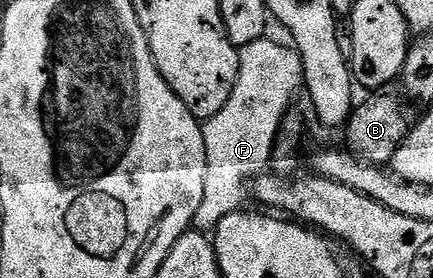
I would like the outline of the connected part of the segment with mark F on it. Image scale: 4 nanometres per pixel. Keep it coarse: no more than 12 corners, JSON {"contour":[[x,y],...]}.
{"contour":[[271,38],[238,49],[224,110],[202,124],[213,233],[271,167],[304,88],[302,55]]}

